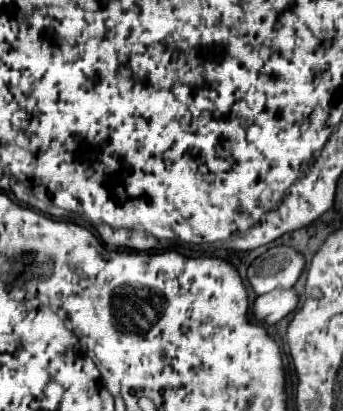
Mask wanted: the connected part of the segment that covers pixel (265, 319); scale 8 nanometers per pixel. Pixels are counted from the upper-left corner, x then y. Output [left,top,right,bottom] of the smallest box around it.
[254,288,298,324]

